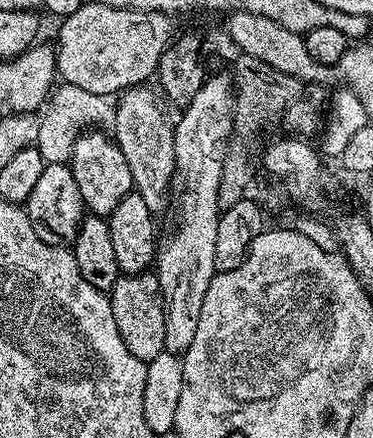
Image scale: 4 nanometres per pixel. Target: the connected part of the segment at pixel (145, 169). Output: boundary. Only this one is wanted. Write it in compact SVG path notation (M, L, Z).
M134 87L124 90L117 97L117 114L114 116L111 136L123 151L127 167L131 167L134 190L141 193L153 211L157 211L164 201L166 204L167 194L173 184L175 139L173 125L161 110L162 102L154 90L153 93L149 87Z

